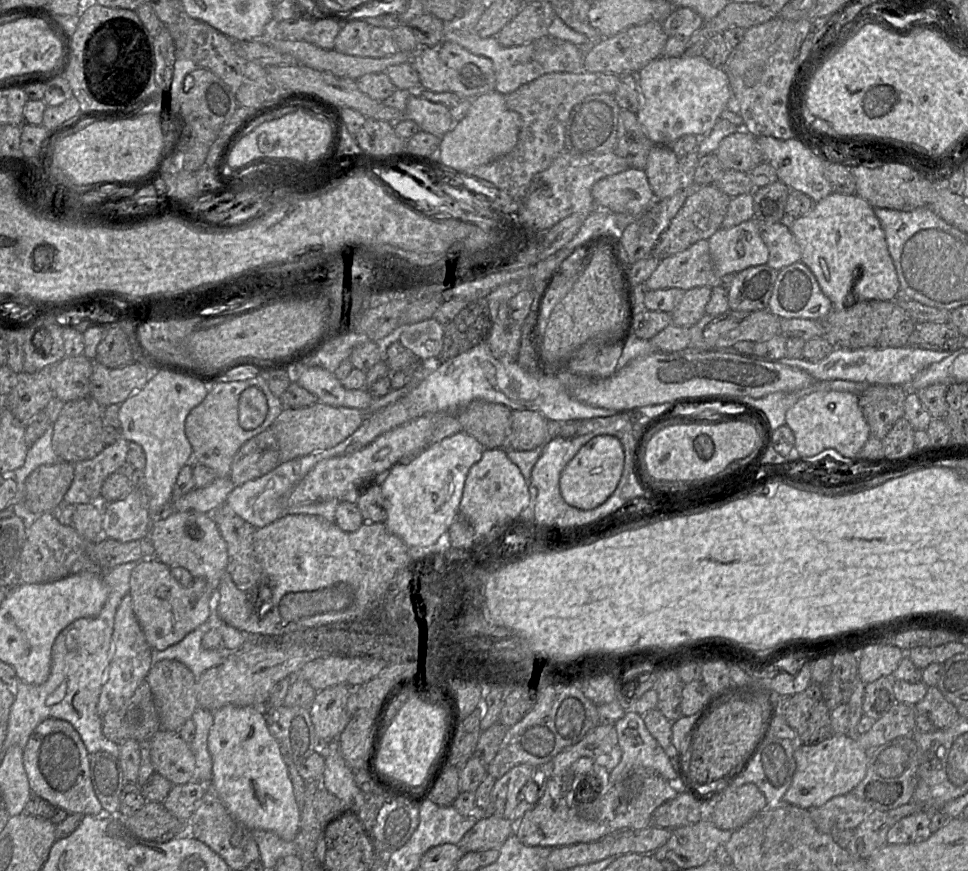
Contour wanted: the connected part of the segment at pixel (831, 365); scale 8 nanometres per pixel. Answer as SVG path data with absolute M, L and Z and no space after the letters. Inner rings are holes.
M908 345L903 347L860 349L835 347L828 356L818 362L810 362L804 358L790 359L786 357L776 361L780 362L781 364L803 370L810 374L816 381L847 380L856 383L899 385L907 387L920 372L922 372L931 364L942 361L951 354L952 351L934 351Z

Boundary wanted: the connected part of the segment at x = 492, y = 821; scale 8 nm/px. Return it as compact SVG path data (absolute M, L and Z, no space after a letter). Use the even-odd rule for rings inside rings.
M486 815L463 836L458 846L464 852L499 849L515 832L515 823L509 819Z

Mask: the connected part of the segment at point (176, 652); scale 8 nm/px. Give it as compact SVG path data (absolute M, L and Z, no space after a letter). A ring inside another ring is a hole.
M197 627L189 632L182 640L169 646L165 650L156 650L151 648L151 666L161 660L176 660L186 665L197 679L206 670L221 664L225 659L226 654L230 653L226 652L225 648L223 647L223 643L222 648L203 648L201 644L203 635L204 633L202 630Z

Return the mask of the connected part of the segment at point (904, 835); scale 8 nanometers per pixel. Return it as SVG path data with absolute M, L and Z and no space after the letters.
M919 811L896 822L887 832L887 843L909 844L929 838L930 813L931 811Z

